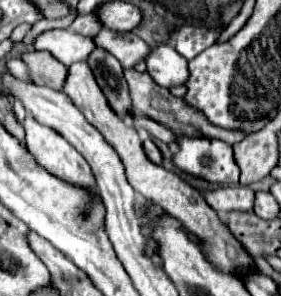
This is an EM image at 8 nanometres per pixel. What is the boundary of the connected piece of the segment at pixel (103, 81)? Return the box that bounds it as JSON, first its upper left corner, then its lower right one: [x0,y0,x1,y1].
[88,48,134,118]

